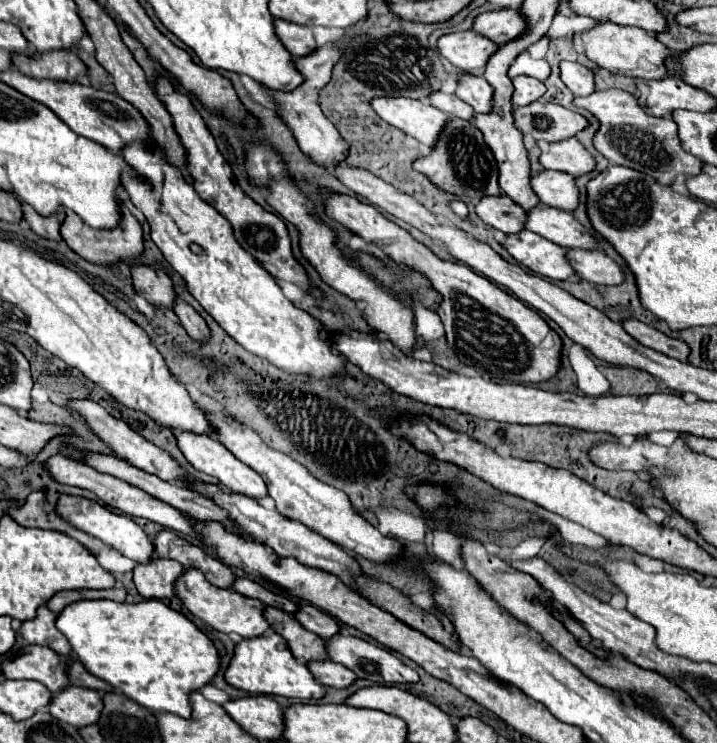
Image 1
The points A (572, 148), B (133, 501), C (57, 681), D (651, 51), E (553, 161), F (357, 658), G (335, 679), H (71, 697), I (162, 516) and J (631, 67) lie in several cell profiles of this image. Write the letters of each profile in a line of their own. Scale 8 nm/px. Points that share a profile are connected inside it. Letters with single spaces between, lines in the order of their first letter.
A E
B I
C
D J
F
G
H

